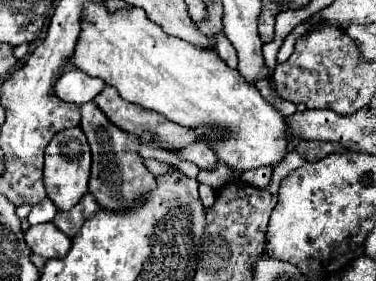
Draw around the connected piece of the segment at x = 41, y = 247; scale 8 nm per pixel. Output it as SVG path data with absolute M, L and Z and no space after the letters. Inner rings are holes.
M53 223L31 225L25 231L25 241L29 243L33 253L37 253L45 259L53 259L53 257L59 259L71 247L71 239L61 229L57 229Z

